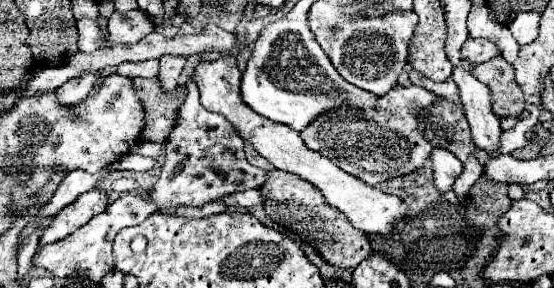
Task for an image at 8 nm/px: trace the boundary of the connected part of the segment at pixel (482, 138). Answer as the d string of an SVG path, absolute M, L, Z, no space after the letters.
M460 61L454 69L454 81L460 91L460 99L466 111L466 119L472 129L472 141L476 147L486 151L488 155L498 155L500 147L500 127L498 117L490 109L490 91L484 83L472 77L470 69L474 65L468 61Z

